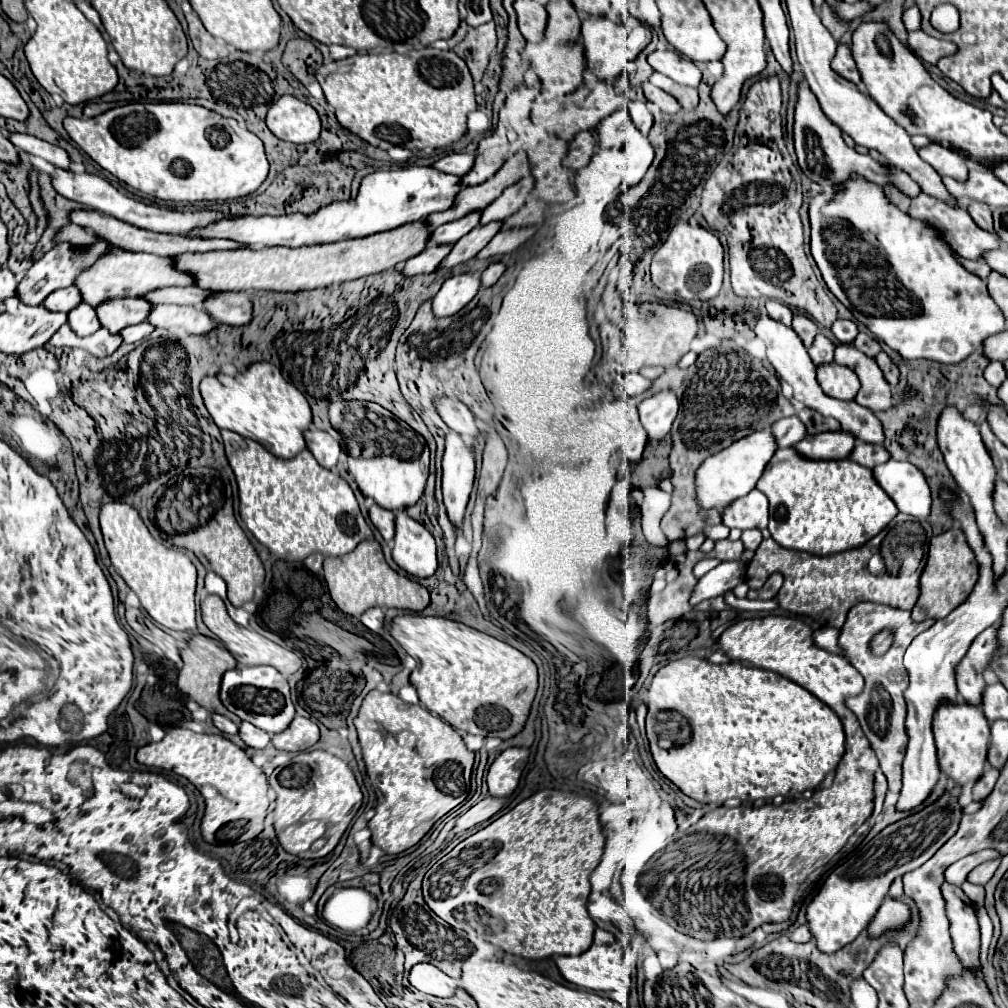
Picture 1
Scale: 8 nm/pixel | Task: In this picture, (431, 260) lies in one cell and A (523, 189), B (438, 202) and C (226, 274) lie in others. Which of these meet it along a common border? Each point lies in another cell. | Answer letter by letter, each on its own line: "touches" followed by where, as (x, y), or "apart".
A: apart
B: apart
C: touches (417, 254)

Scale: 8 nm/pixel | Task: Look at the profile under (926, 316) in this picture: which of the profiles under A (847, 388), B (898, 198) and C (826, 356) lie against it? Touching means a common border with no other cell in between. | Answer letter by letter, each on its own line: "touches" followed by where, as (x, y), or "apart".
A: apart
B: touches (891, 202)
C: apart

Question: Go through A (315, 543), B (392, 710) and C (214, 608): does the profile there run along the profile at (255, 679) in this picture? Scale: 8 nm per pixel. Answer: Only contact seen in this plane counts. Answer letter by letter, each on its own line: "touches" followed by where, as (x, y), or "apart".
A: apart
B: apart
C: touches (262, 664)

